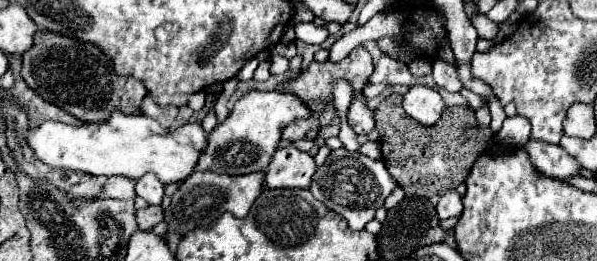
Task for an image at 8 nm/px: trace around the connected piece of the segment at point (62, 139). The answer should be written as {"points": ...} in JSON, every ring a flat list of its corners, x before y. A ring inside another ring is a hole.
{"points":[[116,111,106,123,86,123,78,127,58,121,44,121,40,127,32,127,28,131,28,145,34,149,38,159,52,167,106,177,120,175,134,181,146,173,154,173,164,185,168,185,182,183,192,175,200,153,208,145,208,139,200,125,186,125,180,131,170,131,144,113,124,115]]}

